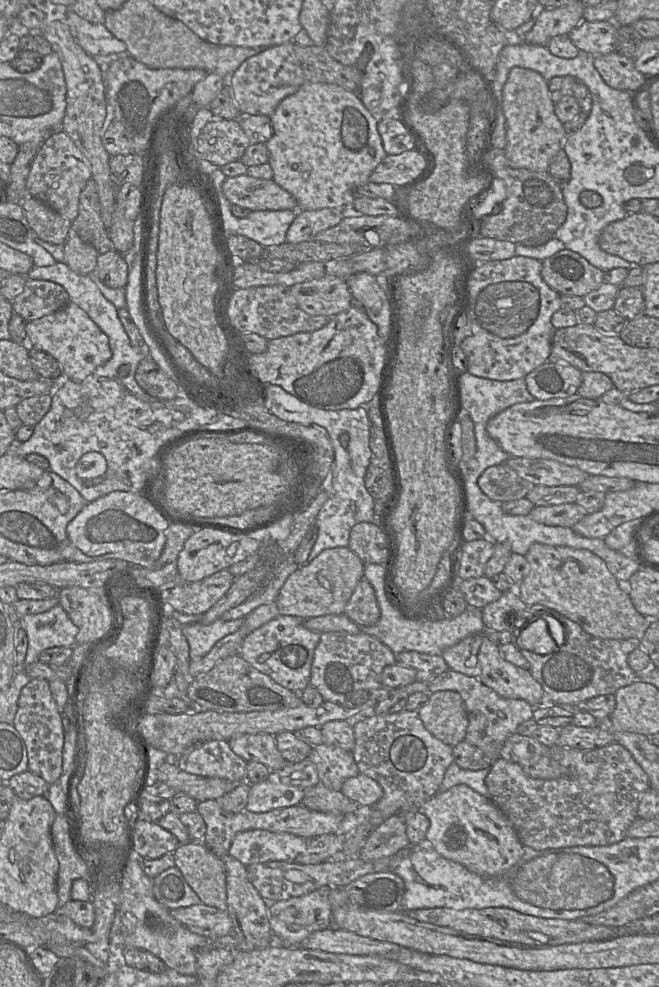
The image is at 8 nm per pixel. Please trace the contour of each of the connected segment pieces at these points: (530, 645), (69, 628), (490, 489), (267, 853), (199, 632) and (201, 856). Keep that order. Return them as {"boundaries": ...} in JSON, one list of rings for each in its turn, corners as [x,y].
{"boundaries":[[[[542,617],[531,620],[517,634],[517,643],[521,652],[525,649],[536,654],[547,655],[558,649],[550,631],[550,623]]],[[[60,604],[46,612],[24,616],[20,626],[28,637],[25,667],[39,661],[41,652],[48,648],[72,648],[76,644],[78,628]]],[[[506,462],[488,467],[478,478],[478,485],[485,495],[499,503],[524,498],[534,487]]],[[[248,830],[235,835],[229,854],[245,867],[269,861],[295,862],[308,842],[290,833]]],[[[222,618],[210,624],[200,621],[182,626],[188,642],[191,661],[199,661],[223,637],[235,633],[244,623],[244,618],[224,621]]],[[[203,841],[181,844],[173,855],[175,866],[201,902],[227,911],[226,872],[221,858]]]]}

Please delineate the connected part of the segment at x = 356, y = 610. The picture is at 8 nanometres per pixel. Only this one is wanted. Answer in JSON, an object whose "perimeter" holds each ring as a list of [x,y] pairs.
{"perimeter":[[[366,578],[358,582],[343,614],[359,627],[373,626],[379,621],[380,609],[375,592]]]}

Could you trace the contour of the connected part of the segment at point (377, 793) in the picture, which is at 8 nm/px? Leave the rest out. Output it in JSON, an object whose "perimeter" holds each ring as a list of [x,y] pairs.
{"perimeter":[[[359,773],[343,783],[341,793],[357,803],[360,809],[369,810],[380,801],[383,789],[376,781]]]}

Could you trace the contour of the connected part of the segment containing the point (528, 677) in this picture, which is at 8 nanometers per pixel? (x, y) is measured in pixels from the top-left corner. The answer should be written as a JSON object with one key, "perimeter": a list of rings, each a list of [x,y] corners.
{"perimeter":[[[487,632],[469,635],[444,650],[441,657],[449,669],[476,678],[504,698],[522,699],[534,707],[546,701],[543,687],[534,679],[531,672],[506,661],[500,653],[500,647],[489,639]]]}

